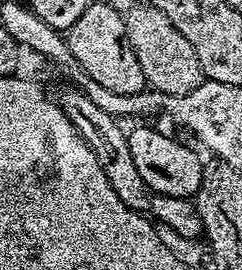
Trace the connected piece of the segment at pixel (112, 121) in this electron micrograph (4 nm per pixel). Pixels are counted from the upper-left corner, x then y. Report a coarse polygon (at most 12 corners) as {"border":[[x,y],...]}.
{"border":[[68,86],[60,109],[94,150],[114,194],[144,214],[152,201],[128,132]]}

